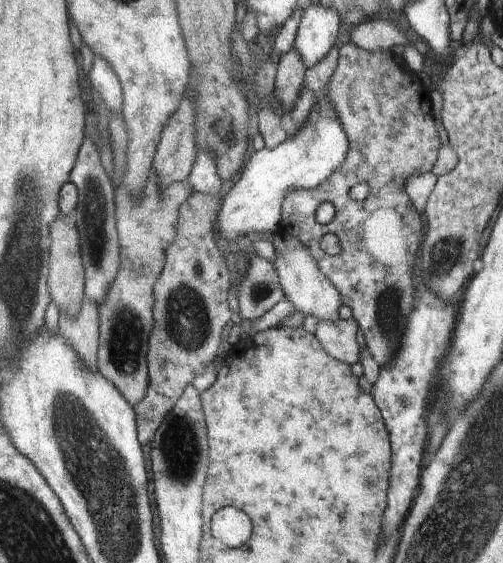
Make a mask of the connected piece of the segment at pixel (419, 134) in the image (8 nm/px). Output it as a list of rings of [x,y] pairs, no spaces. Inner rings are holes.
[[[349,41],[338,52],[338,65],[327,84],[326,96],[342,122],[346,136],[351,137],[351,153],[347,152],[342,168],[325,184],[314,190],[291,190],[286,195],[277,232],[285,237],[295,236],[308,247],[323,273],[338,288],[343,304],[351,309],[352,317],[364,333],[366,346],[381,367],[398,357],[401,334],[413,309],[413,261],[417,259],[417,251],[423,241],[423,225],[407,195],[406,183],[411,176],[433,169],[439,139],[423,81],[418,73],[399,67],[393,61],[392,50],[363,51]],[[357,183],[365,183],[369,187],[369,195],[362,201],[355,201],[349,196],[349,190]],[[323,201],[330,201],[336,209],[335,219],[326,225],[319,224],[315,218],[315,211]],[[326,233],[333,233],[339,238],[342,247],[339,255],[330,256],[321,249],[319,241]]]

